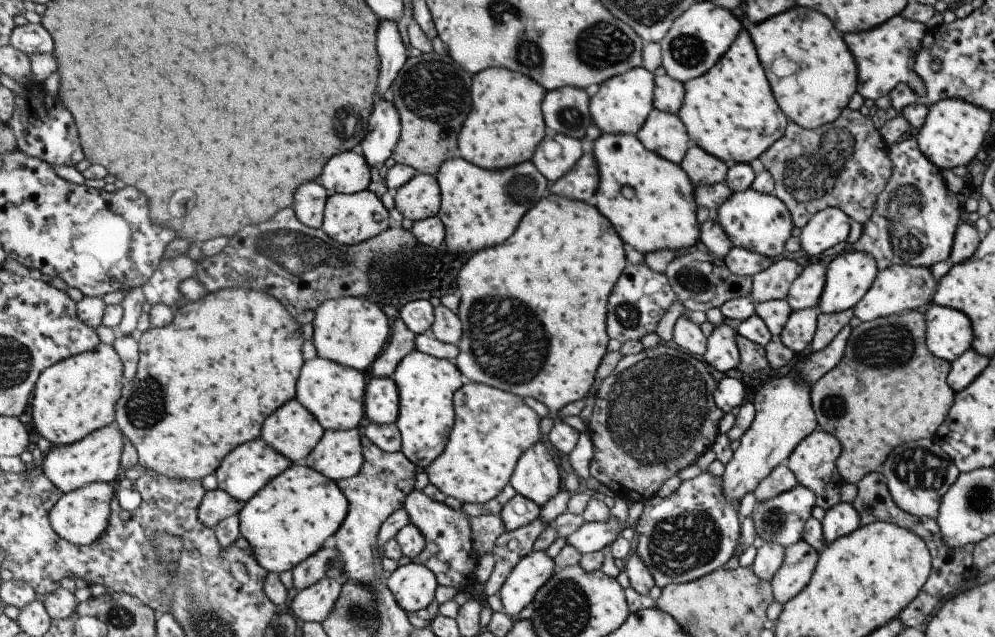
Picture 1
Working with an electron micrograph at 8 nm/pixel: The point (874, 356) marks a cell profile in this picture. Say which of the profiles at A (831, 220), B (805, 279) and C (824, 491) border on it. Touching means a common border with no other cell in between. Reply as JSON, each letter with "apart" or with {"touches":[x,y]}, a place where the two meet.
{"A":"apart","B":"apart","C":{"touches":[838,453]}}

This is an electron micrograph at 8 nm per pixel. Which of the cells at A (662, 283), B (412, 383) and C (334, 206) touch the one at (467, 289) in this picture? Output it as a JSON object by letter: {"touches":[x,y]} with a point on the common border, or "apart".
{"A":{"touches":[608,299]},"B":{"touches":[461,371]},"C":"apart"}

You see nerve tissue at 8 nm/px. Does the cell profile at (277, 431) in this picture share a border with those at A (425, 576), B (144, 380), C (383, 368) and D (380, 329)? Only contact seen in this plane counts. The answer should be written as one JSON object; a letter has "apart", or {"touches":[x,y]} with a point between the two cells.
{"A":"apart","B":{"touches":[271,415]},"C":"apart","D":"apart"}

